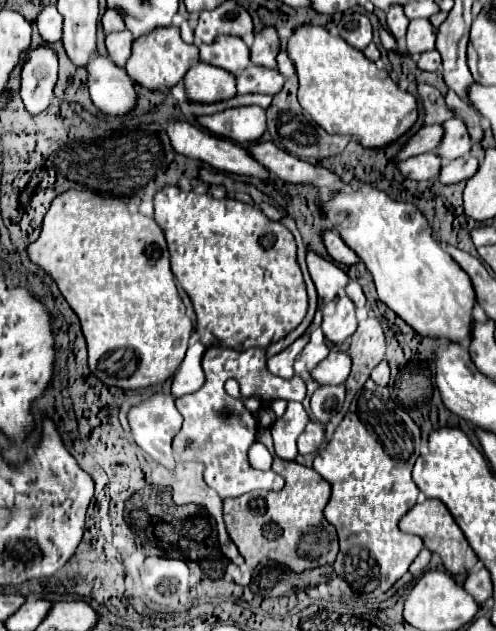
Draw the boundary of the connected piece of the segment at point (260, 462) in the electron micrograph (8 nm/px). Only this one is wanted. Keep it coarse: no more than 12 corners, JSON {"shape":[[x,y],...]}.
{"shape":[[265,444],[251,448],[249,460],[259,470],[269,470],[273,454]]}

